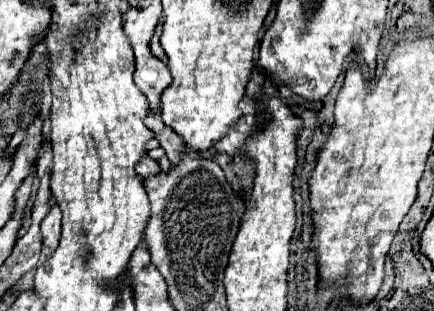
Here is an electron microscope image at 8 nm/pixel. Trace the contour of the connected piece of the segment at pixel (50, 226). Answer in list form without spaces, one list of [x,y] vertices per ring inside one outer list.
[[[52,205],[50,213],[42,221],[42,243],[50,251],[54,251],[56,245],[58,245],[58,241],[60,241],[60,219],[62,219],[60,207]]]

